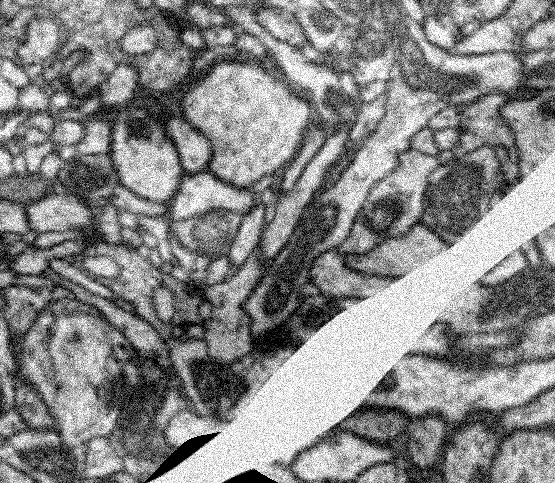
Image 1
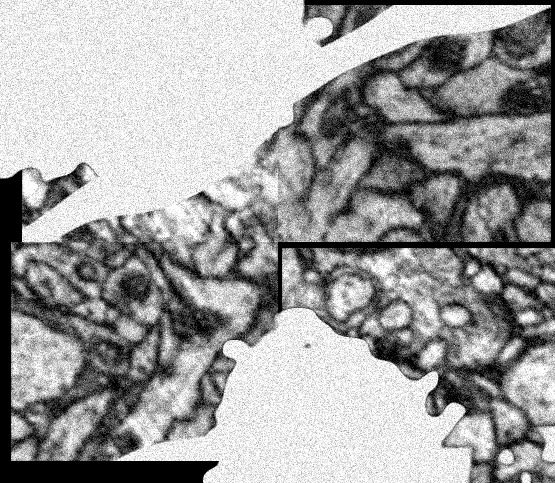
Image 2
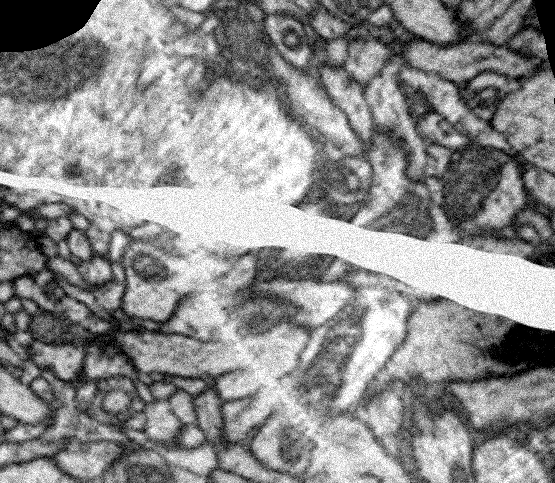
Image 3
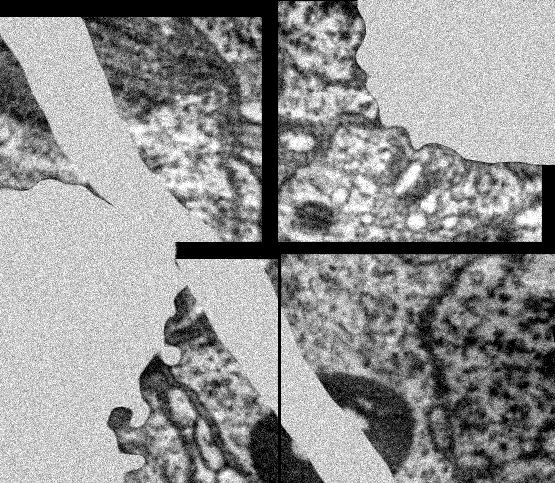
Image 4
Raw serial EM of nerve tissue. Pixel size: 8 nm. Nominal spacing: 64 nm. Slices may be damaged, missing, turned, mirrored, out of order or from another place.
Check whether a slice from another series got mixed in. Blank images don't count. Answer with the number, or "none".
4

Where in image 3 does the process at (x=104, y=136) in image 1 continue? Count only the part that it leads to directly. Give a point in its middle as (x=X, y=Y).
(x=101, y=269)

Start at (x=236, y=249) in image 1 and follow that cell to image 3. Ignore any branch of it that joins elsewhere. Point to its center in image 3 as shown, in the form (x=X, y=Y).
(x=235, y=386)

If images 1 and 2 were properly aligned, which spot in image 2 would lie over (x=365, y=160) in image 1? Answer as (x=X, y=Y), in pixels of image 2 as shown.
(x=149, y=403)

